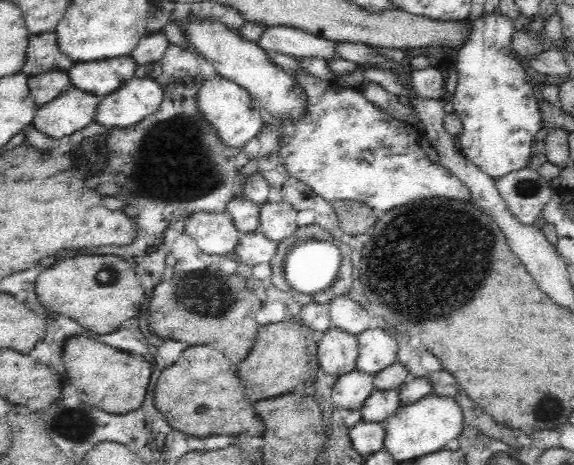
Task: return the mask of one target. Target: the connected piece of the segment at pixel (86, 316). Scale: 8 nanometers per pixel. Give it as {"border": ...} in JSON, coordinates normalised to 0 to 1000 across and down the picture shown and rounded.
{"border":[[[131,551],[96,563],[64,594],[59,626],[75,660],[120,680],[166,718],[202,712],[211,692],[235,680],[253,649],[244,596],[225,563],[204,551]]]}

